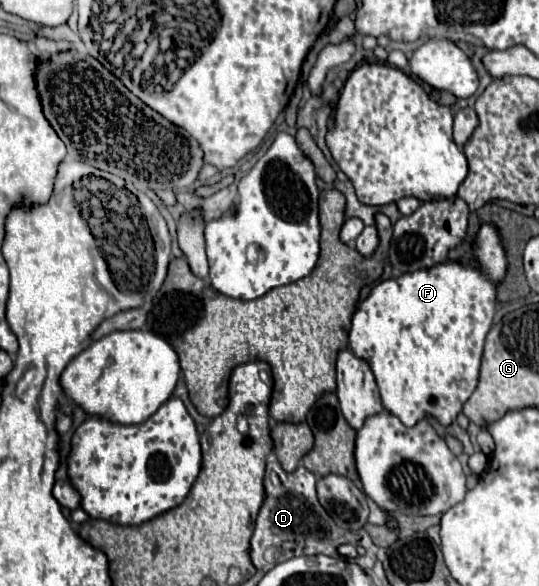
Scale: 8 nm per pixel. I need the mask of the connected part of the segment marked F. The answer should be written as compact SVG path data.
M484 224L480 228L474 254L482 270L446 262L438 264L438 268L418 270L414 274L376 284L372 294L360 302L352 318L348 344L350 350L368 362L376 378L384 408L398 416L400 422L408 428L426 418L434 418L438 424L450 426L478 386L484 342L496 308L496 286L506 274L506 254L494 226Z

